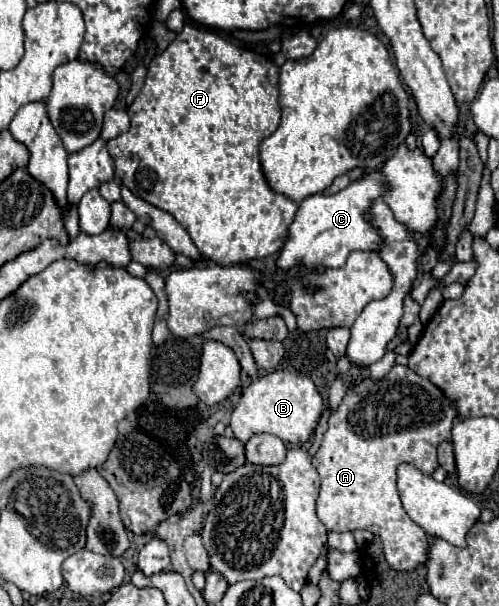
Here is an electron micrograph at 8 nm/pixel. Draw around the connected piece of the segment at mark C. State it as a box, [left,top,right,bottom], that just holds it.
[278,145,440,271]

